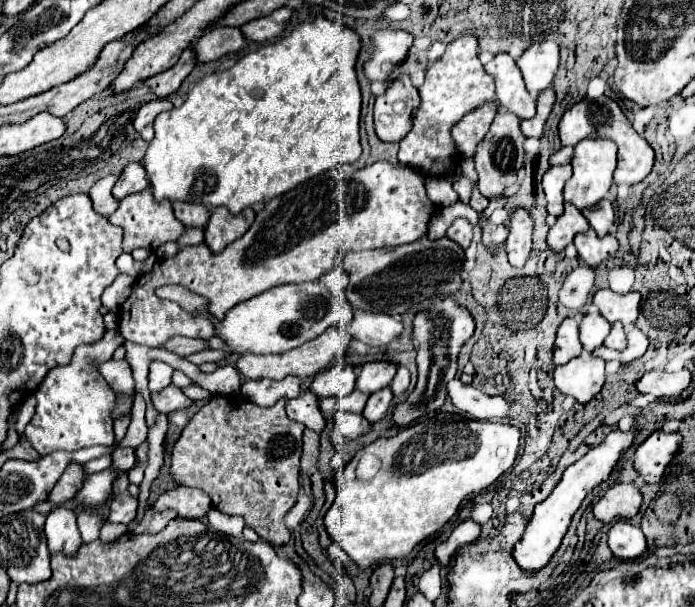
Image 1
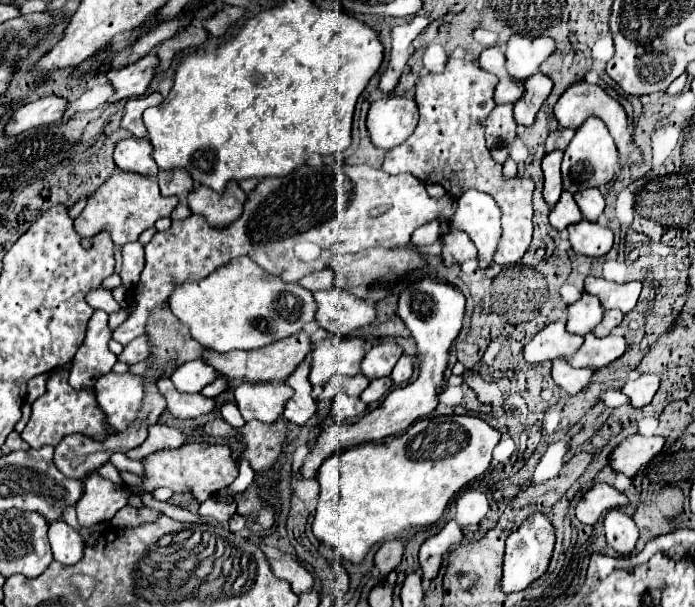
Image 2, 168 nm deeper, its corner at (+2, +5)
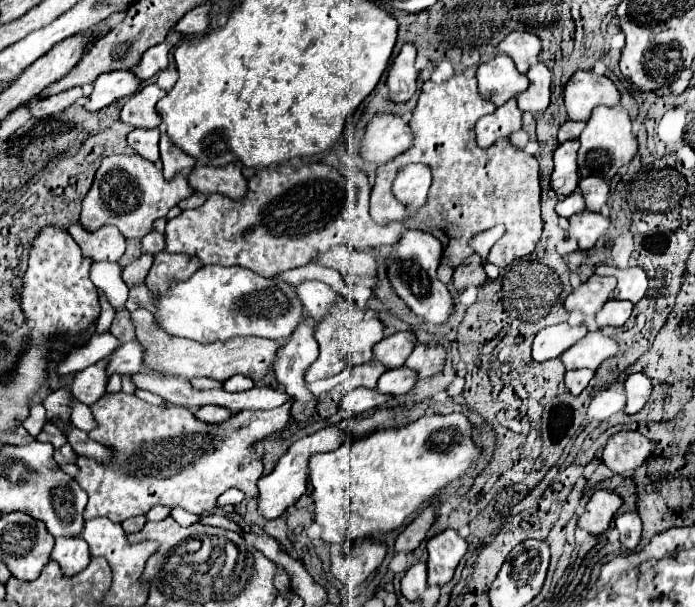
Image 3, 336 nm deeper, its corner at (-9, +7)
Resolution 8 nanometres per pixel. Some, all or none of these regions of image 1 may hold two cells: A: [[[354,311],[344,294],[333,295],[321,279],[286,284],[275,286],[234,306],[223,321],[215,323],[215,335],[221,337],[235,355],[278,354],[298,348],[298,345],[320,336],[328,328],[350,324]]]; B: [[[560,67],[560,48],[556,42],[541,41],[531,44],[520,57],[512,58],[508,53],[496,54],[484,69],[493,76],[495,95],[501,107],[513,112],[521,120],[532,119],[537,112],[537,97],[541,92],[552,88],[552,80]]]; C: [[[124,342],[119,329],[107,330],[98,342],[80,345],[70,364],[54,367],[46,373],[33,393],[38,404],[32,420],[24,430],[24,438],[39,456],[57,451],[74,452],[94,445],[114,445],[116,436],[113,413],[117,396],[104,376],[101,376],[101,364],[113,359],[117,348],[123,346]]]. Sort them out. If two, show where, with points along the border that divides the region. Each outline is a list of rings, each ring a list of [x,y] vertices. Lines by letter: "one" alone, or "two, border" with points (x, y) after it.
A: one
B: two, border (515, 59), (514, 61), (521, 73), (525, 89), (536, 97)
C: one

